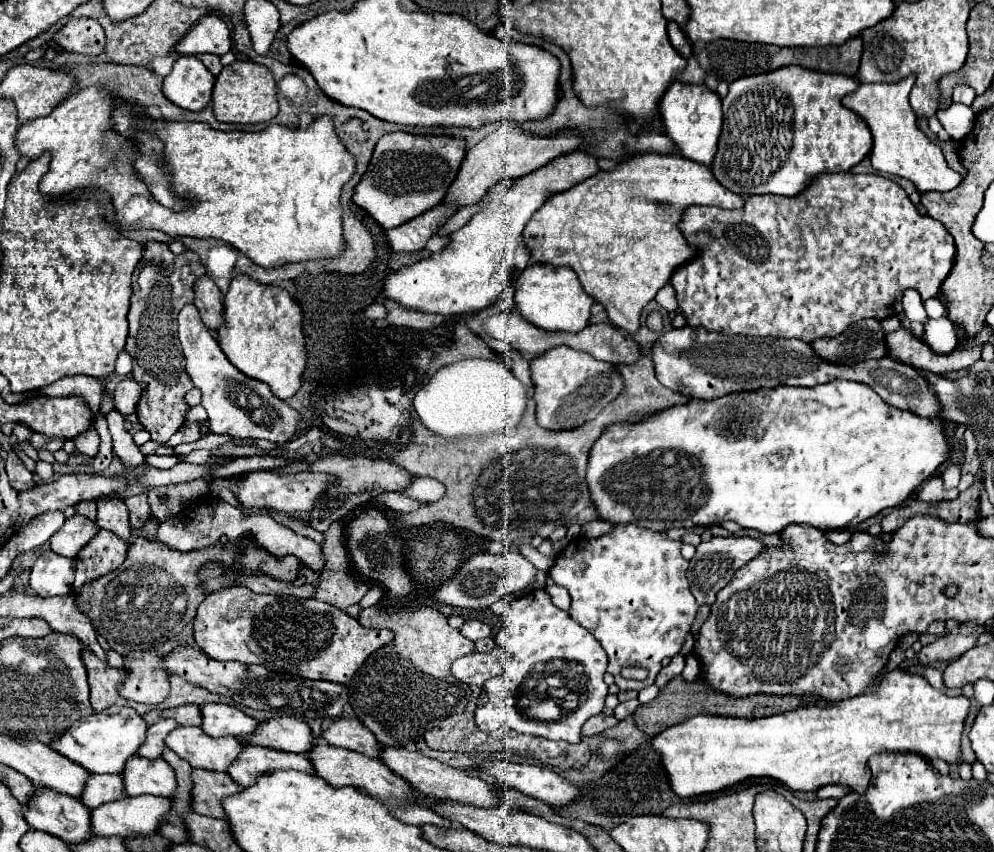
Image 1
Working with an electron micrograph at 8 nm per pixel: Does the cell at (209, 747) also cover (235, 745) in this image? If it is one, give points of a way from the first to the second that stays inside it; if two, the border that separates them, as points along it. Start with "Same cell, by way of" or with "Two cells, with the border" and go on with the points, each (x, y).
Same cell, by way of (222, 749)

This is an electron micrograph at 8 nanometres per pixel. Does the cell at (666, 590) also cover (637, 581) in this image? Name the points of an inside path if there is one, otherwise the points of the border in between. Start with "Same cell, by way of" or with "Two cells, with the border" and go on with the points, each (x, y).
Same cell, by way of (647, 591)

